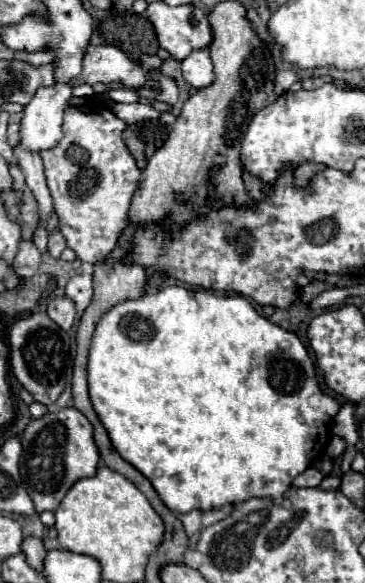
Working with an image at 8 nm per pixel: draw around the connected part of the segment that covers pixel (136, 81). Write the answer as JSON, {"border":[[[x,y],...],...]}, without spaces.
{"border":[[[89,45],[85,49],[83,69],[77,79],[73,79],[73,87],[84,83],[92,86],[102,79],[107,84],[117,82],[127,89],[137,89],[147,83],[147,69],[113,45]]]}

